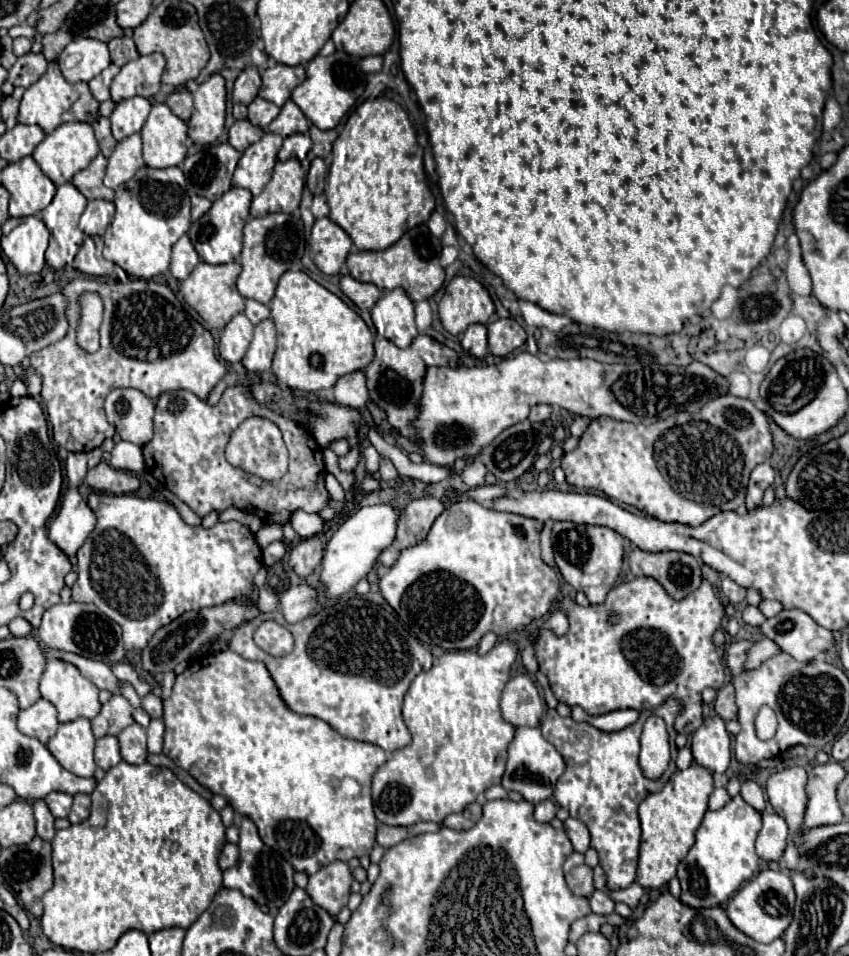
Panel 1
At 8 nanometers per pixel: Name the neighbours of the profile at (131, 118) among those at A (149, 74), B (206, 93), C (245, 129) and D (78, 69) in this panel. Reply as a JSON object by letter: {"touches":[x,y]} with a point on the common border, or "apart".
{"A":{"touches":[133,96]},"B":"apart","C":"apart","D":"apart"}

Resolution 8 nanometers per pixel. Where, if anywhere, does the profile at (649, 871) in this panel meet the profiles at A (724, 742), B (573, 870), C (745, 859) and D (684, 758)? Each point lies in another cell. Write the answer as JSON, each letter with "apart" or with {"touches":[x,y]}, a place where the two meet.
{"A":{"touches":[706,768]},"B":"apart","C":{"touches":[693,842]},"D":{"touches":[686,768]}}

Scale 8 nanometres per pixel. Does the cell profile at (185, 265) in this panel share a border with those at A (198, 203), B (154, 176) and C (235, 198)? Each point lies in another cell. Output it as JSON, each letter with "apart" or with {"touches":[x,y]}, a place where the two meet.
{"A":"apart","B":{"touches":[170,252]},"C":{"touches":[194,247]}}

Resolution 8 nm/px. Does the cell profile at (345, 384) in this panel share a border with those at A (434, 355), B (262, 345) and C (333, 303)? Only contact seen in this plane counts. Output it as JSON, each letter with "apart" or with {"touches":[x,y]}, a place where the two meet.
{"A":{"touches":[367,385]},"B":"apart","C":{"touches":[345,374]}}

